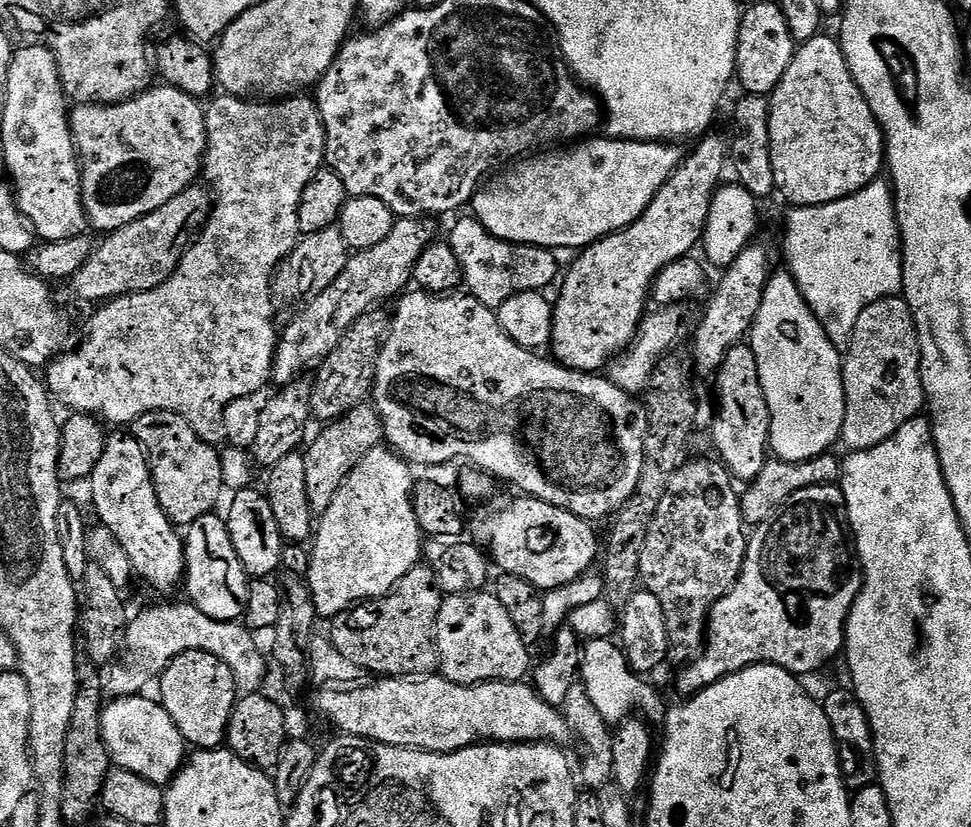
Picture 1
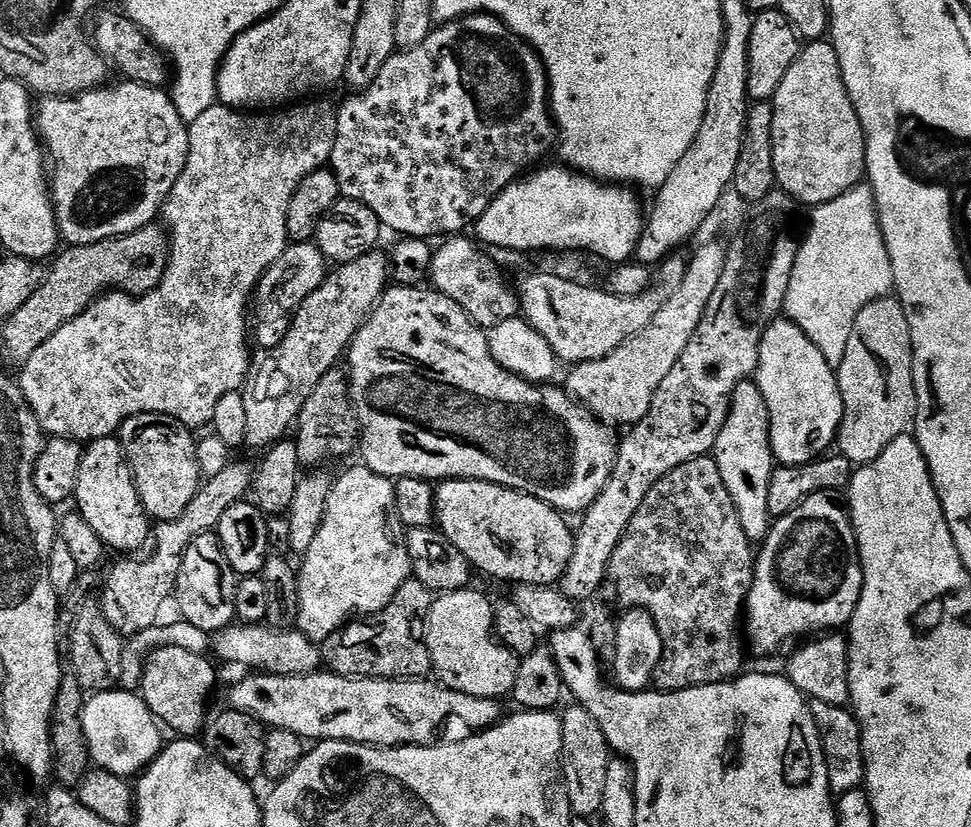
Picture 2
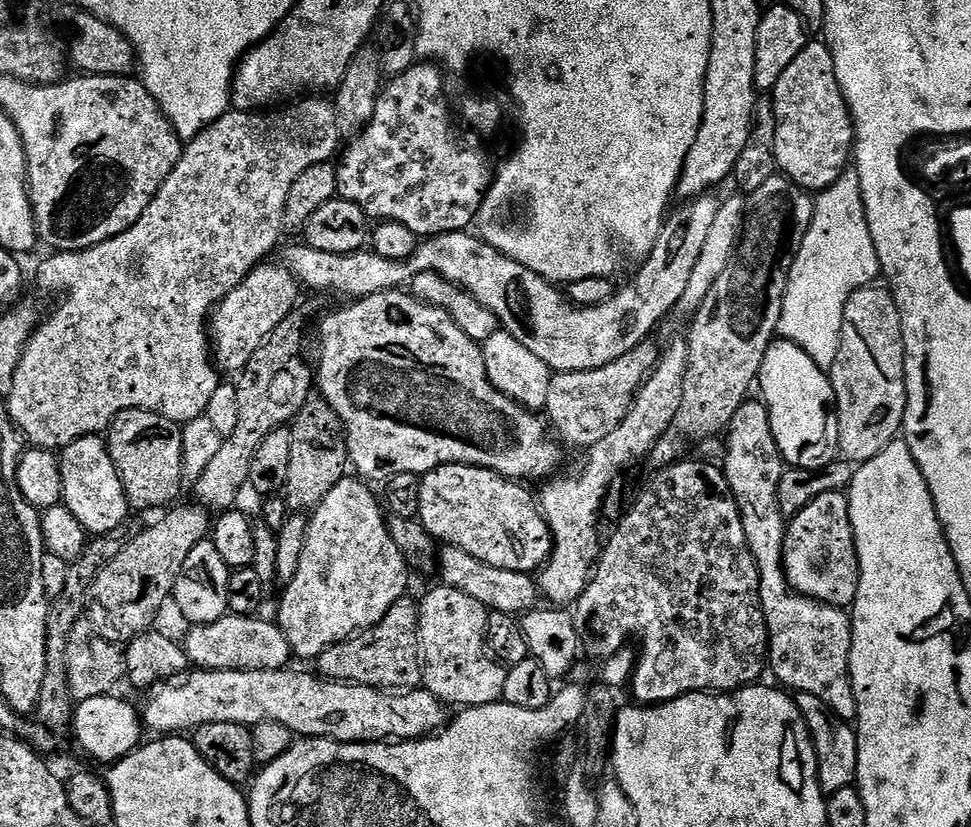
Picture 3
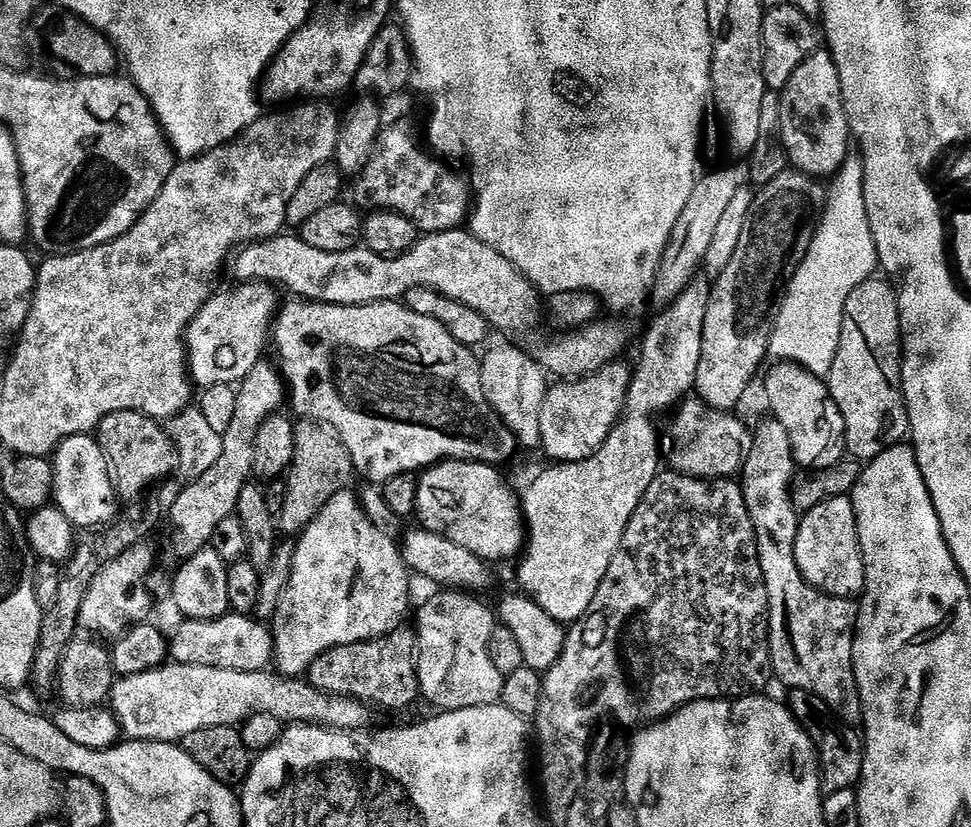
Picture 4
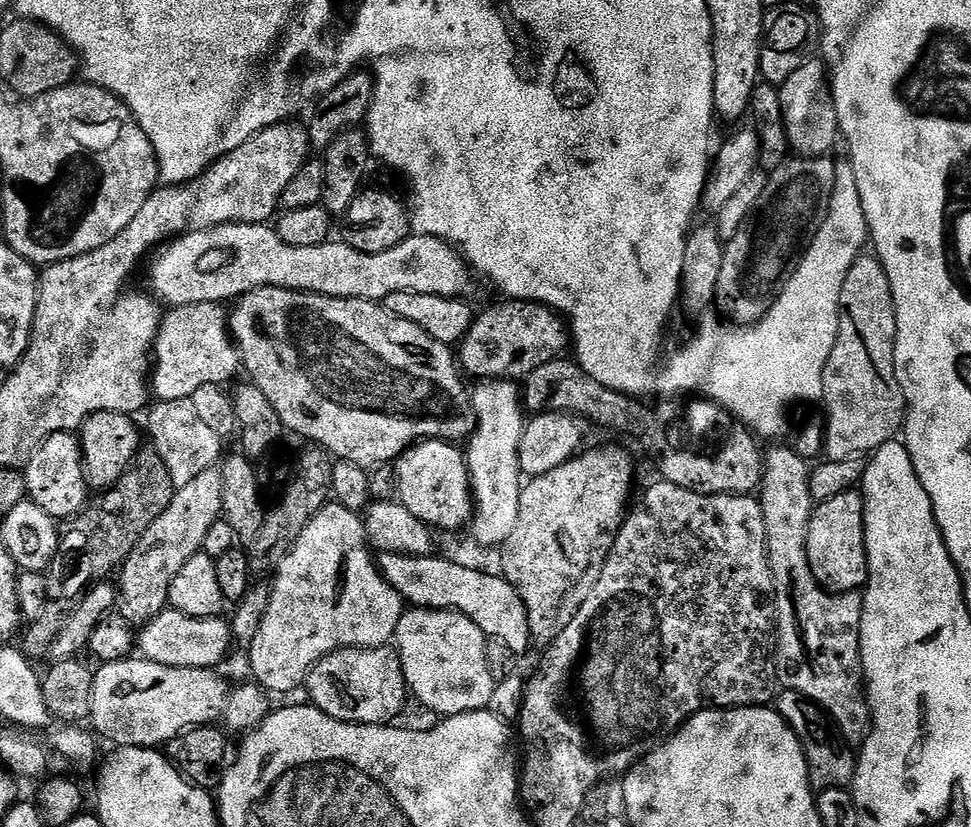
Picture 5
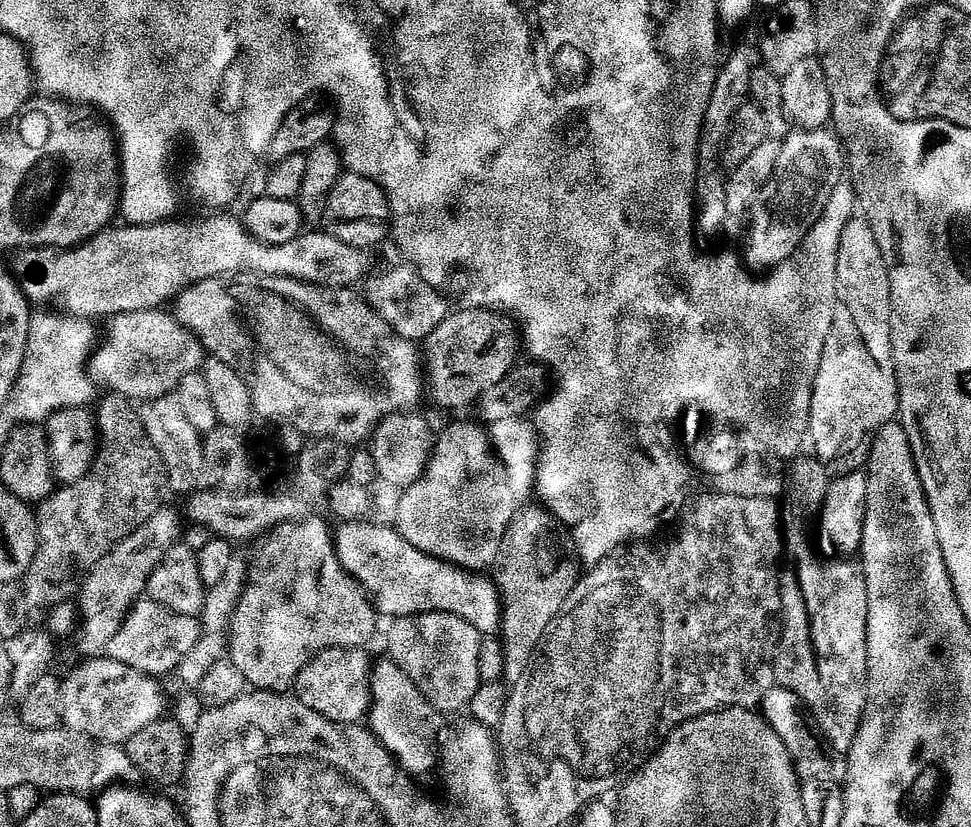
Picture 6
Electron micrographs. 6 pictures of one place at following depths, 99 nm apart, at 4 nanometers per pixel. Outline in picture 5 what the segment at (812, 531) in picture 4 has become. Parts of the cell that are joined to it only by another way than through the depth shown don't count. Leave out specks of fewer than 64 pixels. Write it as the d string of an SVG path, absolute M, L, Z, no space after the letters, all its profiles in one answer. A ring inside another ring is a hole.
M849 490L834 494L829 500L819 501L808 522L808 565L816 581L836 594L860 590L868 583L868 555L864 541L864 498L859 491Z

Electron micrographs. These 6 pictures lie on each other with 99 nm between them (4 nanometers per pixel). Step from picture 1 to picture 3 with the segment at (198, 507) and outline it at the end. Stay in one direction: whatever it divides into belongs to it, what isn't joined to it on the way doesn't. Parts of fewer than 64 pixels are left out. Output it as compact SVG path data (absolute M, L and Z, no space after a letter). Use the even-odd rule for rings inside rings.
M135 408L112 419L111 426L106 429L106 439L129 505L133 509L167 509L173 503L171 500L179 494L180 484L185 483L183 427L157 412Z

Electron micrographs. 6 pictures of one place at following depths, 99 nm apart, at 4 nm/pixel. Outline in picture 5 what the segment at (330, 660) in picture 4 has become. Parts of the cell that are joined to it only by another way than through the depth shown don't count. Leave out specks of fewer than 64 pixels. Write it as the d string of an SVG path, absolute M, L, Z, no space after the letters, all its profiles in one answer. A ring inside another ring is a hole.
M395 647L382 648L338 648L324 656L308 672L306 689L308 696L321 708L323 715L330 720L340 720L344 724L357 726L384 726L404 708L404 703L410 700L410 689L400 661L400 653Z

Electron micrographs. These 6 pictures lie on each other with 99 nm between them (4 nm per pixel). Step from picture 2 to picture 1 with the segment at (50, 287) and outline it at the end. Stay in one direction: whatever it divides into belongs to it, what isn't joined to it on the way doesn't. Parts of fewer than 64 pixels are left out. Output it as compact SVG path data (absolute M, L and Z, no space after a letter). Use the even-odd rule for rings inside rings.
M193 186L178 194L166 206L154 210L154 214L107 233L101 239L104 241L91 249L86 264L70 279L73 294L80 300L107 302L162 286L175 274L180 259L188 253L192 241L208 223L213 203L213 197L203 187Z

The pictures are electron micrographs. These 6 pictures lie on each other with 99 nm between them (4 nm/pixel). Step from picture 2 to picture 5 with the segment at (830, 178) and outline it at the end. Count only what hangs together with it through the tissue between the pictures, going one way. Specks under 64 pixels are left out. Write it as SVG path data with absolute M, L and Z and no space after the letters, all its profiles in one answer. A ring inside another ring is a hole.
M809 58L805 60L802 66L798 66L798 70L794 70L794 74L790 74L790 78L786 78L786 82L782 85L779 85L778 88L778 103L780 105L780 115L782 117L782 132L784 128L784 132L788 135L788 140L792 143L793 153L799 154L804 158L811 158L814 156L827 156L833 150L832 147L835 146L836 140L838 144L838 137L840 136L840 123L838 122L838 118L836 117L836 111L834 110L834 102L832 101L832 85L830 83L830 77L828 75L827 67L819 59Z

